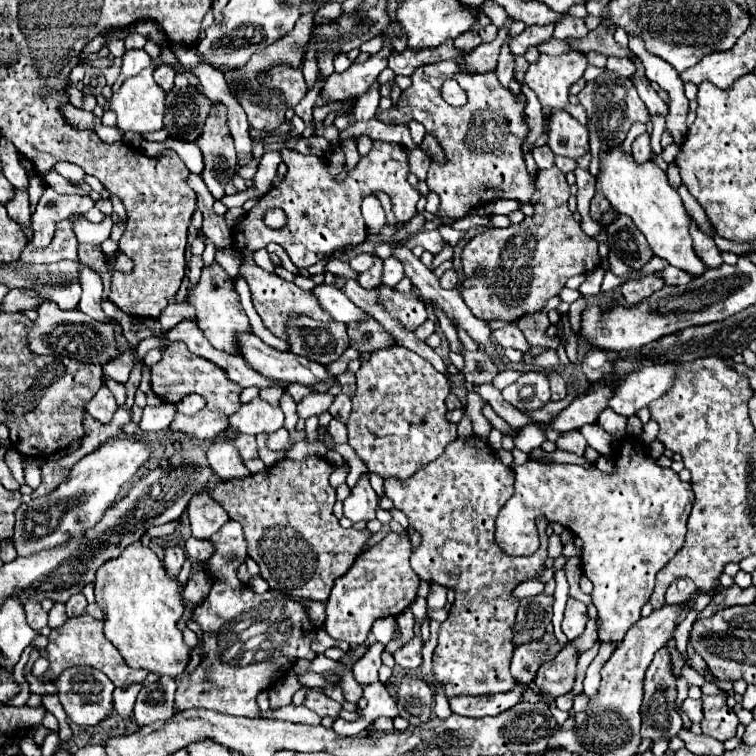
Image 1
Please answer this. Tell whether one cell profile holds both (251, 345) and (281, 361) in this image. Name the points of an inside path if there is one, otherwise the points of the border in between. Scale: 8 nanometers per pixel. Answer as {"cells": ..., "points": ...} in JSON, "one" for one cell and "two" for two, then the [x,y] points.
{"cells":"one","points":[[256,356]]}

